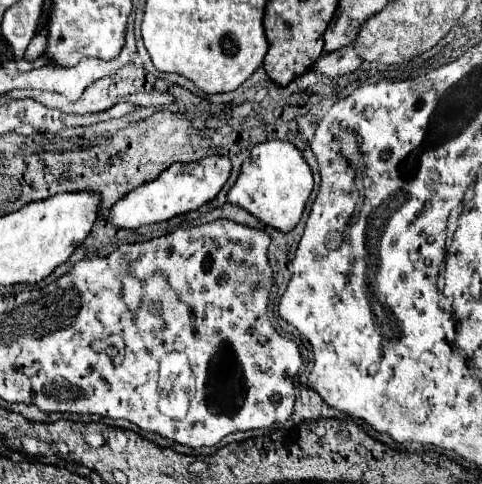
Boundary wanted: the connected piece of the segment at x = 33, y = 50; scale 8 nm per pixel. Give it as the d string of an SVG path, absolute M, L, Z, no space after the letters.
M50 16L47 17L47 23L39 34L33 37L24 55L24 59L32 61L40 56L47 45L47 27L50 21Z

